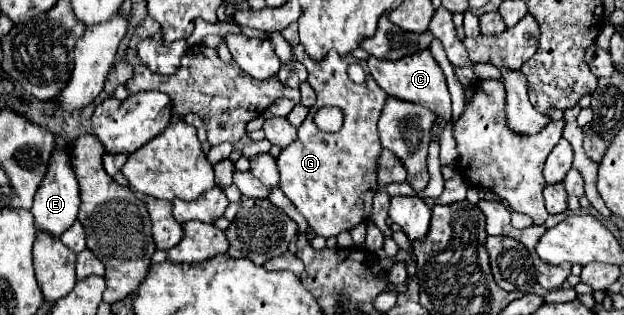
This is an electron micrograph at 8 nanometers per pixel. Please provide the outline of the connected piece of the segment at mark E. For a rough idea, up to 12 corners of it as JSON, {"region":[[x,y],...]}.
{"region":[[57,137],[31,213],[61,237],[77,219],[79,183],[69,141]]}

